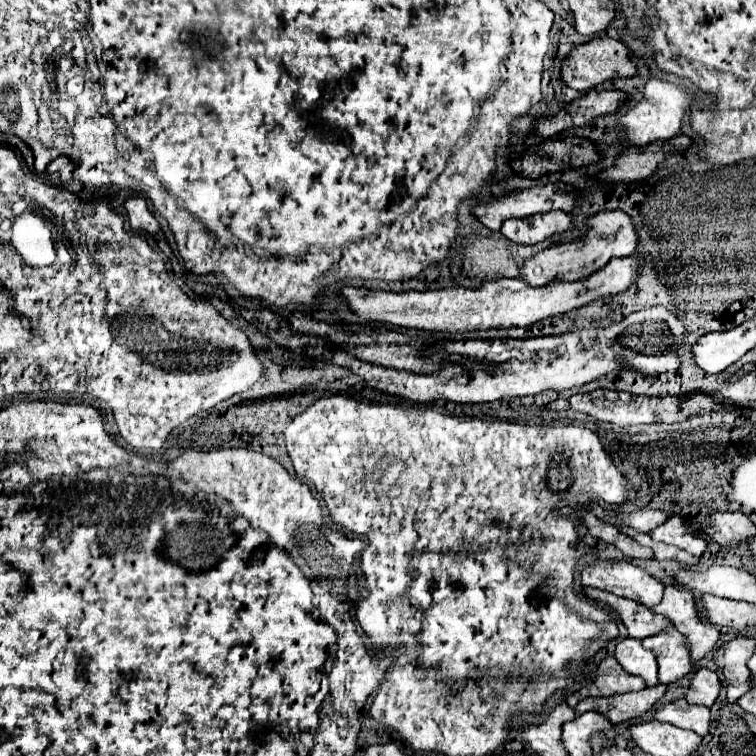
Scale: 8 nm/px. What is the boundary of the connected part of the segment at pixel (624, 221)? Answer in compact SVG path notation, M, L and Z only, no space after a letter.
M603 211L591 217L587 223L589 223L589 233L583 239L545 249L539 255L527 259L525 265L521 267L521 277L529 285L545 285L549 283L549 279L585 279L593 271L605 267L609 259L629 257L639 247L639 233L635 229L635 223L623 211Z

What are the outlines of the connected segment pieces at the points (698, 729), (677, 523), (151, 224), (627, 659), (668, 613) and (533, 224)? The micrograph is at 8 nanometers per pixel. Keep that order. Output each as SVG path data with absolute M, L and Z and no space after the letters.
M685 699L665 703L661 709L655 711L655 719L683 729L693 729L699 735L707 735L709 731L709 707L689 705Z
M673 515L667 517L665 523L661 523L659 527L655 527L651 533L649 533L655 541L663 541L663 543L669 543L669 545L675 545L679 549L685 549L687 553L695 555L695 557L701 557L707 543L703 537L697 537L697 533L691 531L689 523L683 521L681 517L675 515L675 521L673 521Z
M131 197L125 201L125 209L127 209L127 217L129 217L129 223L135 231L145 231L149 235L157 235L161 231L157 219L153 217L151 209L147 207L145 199L141 197Z
M631 637L621 639L615 649L615 659L627 673L641 677L645 685L651 687L659 683L655 655L649 649L645 649L639 639L631 639Z
M667 585L661 603L653 605L651 611L665 615L673 623L673 627L685 635L689 645L689 655L693 661L709 653L719 639L719 631L701 621L695 609L693 595L677 585Z
M549 211L545 215L535 215L533 219L507 219L501 233L517 245L535 245L555 233L567 233L573 229L573 221L563 211Z

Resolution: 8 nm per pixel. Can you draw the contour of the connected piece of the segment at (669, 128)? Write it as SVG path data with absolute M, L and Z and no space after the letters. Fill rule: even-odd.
M651 79L645 83L645 97L643 101L633 107L625 117L619 119L621 125L625 125L627 133L629 133L629 141L633 145L649 145L649 143L657 143L657 141L667 141L673 139L675 135L681 133L683 127L683 115L687 113L689 105L693 101L693 95L689 91L685 91L679 85L667 83L667 81L659 81L659 79Z

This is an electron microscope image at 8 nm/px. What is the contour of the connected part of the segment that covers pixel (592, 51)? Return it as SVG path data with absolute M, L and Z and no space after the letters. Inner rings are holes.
M601 37L601 39L591 39L585 45L579 45L573 49L561 69L563 81L579 91L593 89L595 85L607 81L607 79L629 79L637 75L637 65L629 57L629 47L623 45L621 41L615 41L611 37Z

